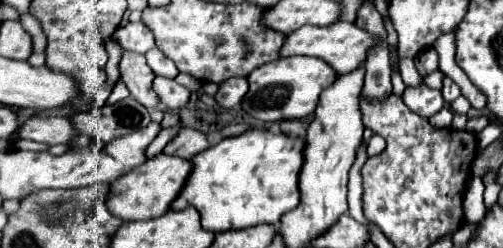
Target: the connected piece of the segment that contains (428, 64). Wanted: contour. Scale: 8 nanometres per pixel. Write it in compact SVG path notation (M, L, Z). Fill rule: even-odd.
M433 46L415 56L415 66L418 71L423 71L420 73L424 73L424 76L432 71L438 70L438 64L439 56L437 56L437 52L435 52Z

